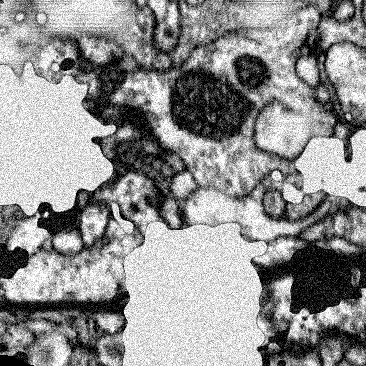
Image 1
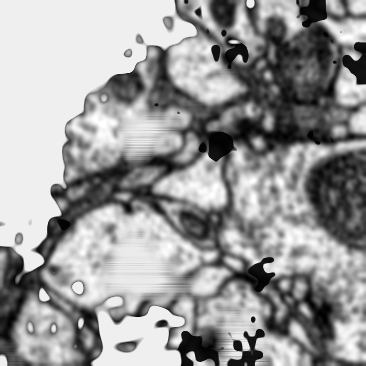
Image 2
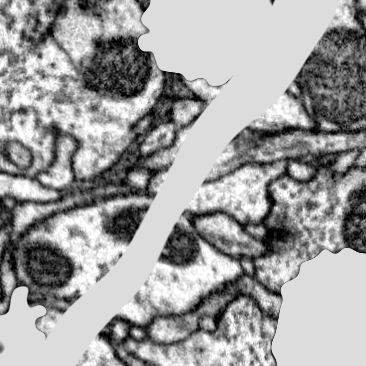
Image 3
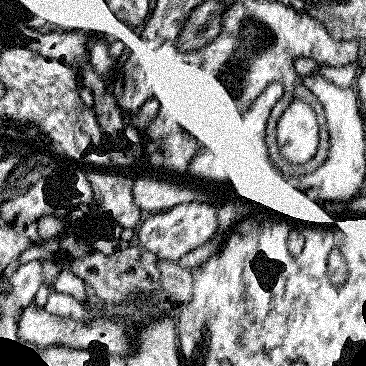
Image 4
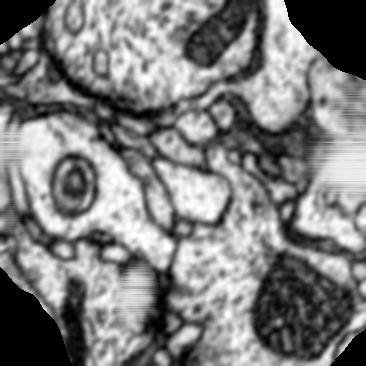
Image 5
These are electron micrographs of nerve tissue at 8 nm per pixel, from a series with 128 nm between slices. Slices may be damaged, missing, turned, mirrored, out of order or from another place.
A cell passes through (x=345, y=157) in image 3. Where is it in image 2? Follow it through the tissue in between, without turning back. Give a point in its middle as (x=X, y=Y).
(x=338, y=131)

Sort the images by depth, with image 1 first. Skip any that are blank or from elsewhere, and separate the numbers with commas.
1, 4, 5, 2, 3

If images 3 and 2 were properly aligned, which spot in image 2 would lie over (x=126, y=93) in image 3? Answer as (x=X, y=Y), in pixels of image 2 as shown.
(x=133, y=108)

